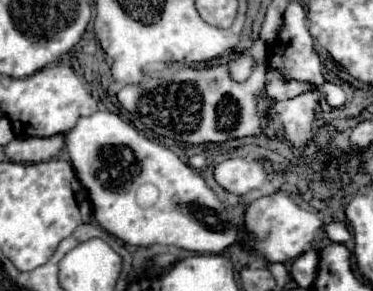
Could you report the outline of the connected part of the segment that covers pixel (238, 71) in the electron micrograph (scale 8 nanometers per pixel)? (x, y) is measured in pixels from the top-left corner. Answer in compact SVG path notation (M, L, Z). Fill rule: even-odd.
M237 54L237 56L233 56L231 60L229 60L229 76L235 80L235 82L245 82L249 76L251 76L251 72L253 72L253 58L249 56L249 54Z

